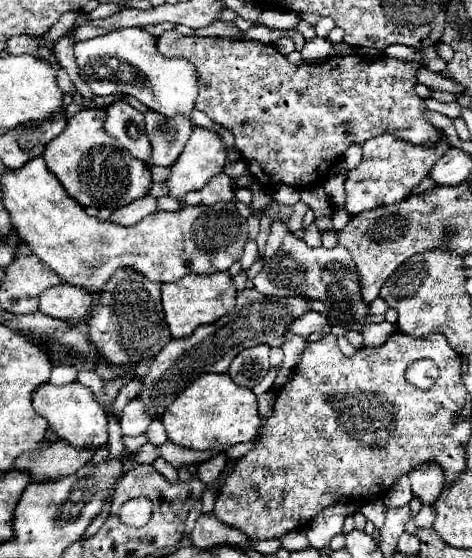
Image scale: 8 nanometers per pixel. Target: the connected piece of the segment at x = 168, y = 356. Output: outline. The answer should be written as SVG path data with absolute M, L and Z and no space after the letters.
M242 289L236 295L234 309L216 323L198 327L188 339L172 339L152 361L148 373L142 377L142 391L136 395L148 407L152 419L160 419L174 397L184 391L192 381L204 373L226 373L232 359L250 347L262 345L280 337L292 323L292 319L310 311L308 299L298 297L262 297L254 289Z

